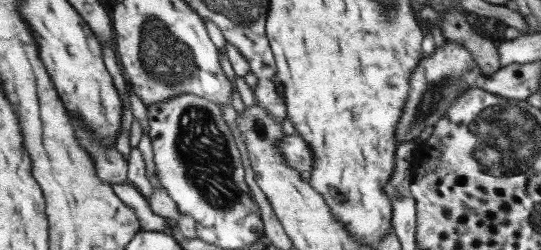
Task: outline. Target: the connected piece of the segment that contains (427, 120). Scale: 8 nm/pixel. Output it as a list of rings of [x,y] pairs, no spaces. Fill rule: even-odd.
[[[448,40],[438,46],[430,56],[422,57],[410,77],[408,98],[400,116],[400,123],[396,124],[398,144],[415,142],[426,127],[434,127],[452,101],[466,94],[467,90],[476,88],[476,80],[480,76],[478,64],[460,42]]]

